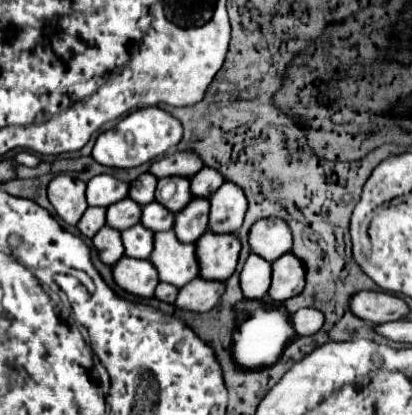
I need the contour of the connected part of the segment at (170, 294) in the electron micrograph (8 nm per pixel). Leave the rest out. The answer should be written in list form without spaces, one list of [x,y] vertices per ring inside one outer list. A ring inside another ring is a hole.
[[[161,282],[161,284],[155,288],[155,298],[161,300],[161,302],[167,302],[167,304],[173,304],[175,298],[177,298],[177,292],[179,292],[179,290],[177,290],[175,286]]]

